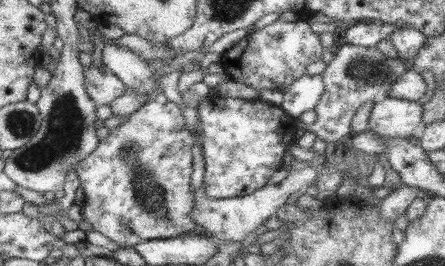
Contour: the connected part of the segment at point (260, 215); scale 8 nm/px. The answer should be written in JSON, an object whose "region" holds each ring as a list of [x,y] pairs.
{"region":[[[323,164],[314,167],[304,167],[302,170],[291,171],[286,179],[278,184],[267,184],[250,194],[234,198],[208,198],[202,194],[202,187],[195,193],[195,203],[191,212],[193,222],[203,226],[206,233],[216,236],[220,241],[241,243],[248,235],[258,230],[270,216],[274,216],[288,197],[294,192],[315,184]]]}

